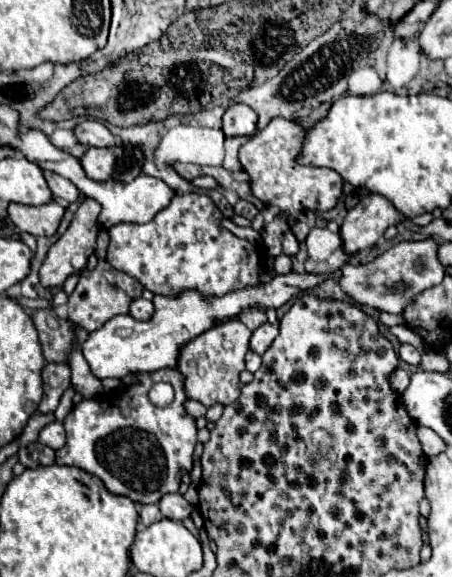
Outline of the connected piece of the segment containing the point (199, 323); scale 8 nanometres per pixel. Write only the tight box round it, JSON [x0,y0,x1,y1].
[82,269,342,379]

